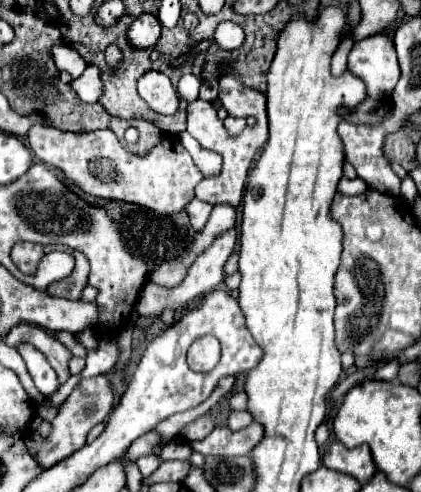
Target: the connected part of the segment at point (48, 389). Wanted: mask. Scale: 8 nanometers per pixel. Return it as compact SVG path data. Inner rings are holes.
M20 343L16 351L22 355L38 391L42 395L52 395L58 389L58 377L56 377L56 371L50 367L46 355L40 353L36 347L32 347L30 343Z

